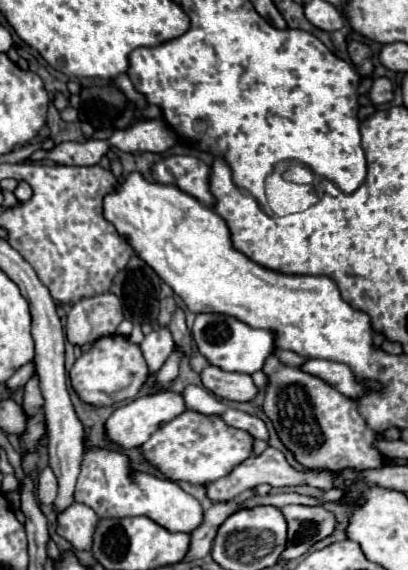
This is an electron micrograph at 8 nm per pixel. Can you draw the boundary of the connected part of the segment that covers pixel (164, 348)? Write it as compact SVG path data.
M162 327L160 331L152 331L144 337L144 341L140 343L142 355L148 363L148 373L156 375L158 369L164 365L164 361L168 359L168 355L174 351L174 341L172 335L166 327Z

